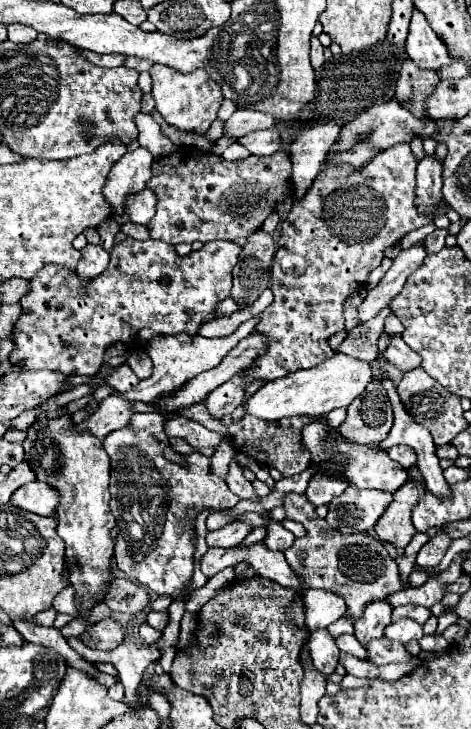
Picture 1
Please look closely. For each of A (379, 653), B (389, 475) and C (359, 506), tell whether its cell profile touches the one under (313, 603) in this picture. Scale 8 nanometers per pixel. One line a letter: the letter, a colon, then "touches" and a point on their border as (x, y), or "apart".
A: apart
B: apart
C: apart

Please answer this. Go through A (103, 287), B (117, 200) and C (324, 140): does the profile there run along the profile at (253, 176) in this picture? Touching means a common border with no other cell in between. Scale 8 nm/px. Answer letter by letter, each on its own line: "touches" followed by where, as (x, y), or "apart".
A: touches (161, 240)
B: touches (151, 172)
C: touches (292, 172)

